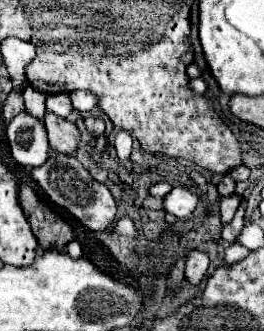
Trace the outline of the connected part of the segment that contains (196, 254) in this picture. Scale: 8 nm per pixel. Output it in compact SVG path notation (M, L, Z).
M191 251L187 257L187 263L185 263L185 279L189 283L197 285L205 277L207 267L209 267L209 257L201 251Z

